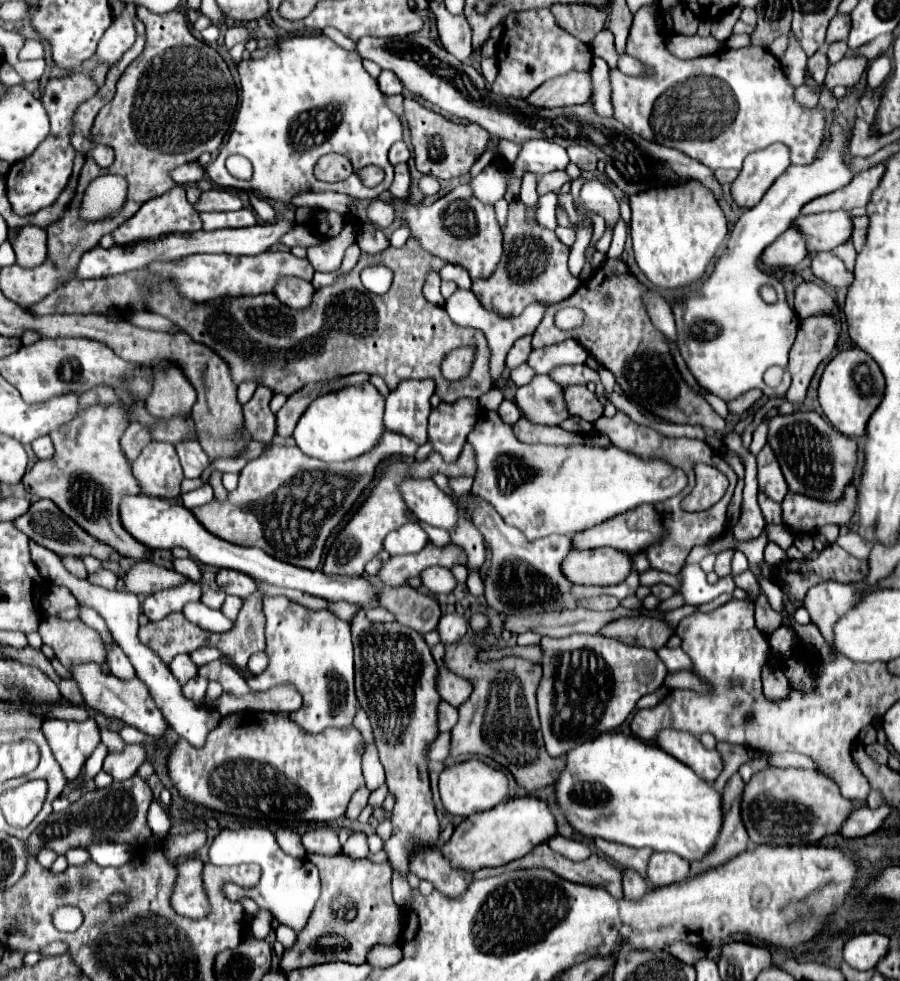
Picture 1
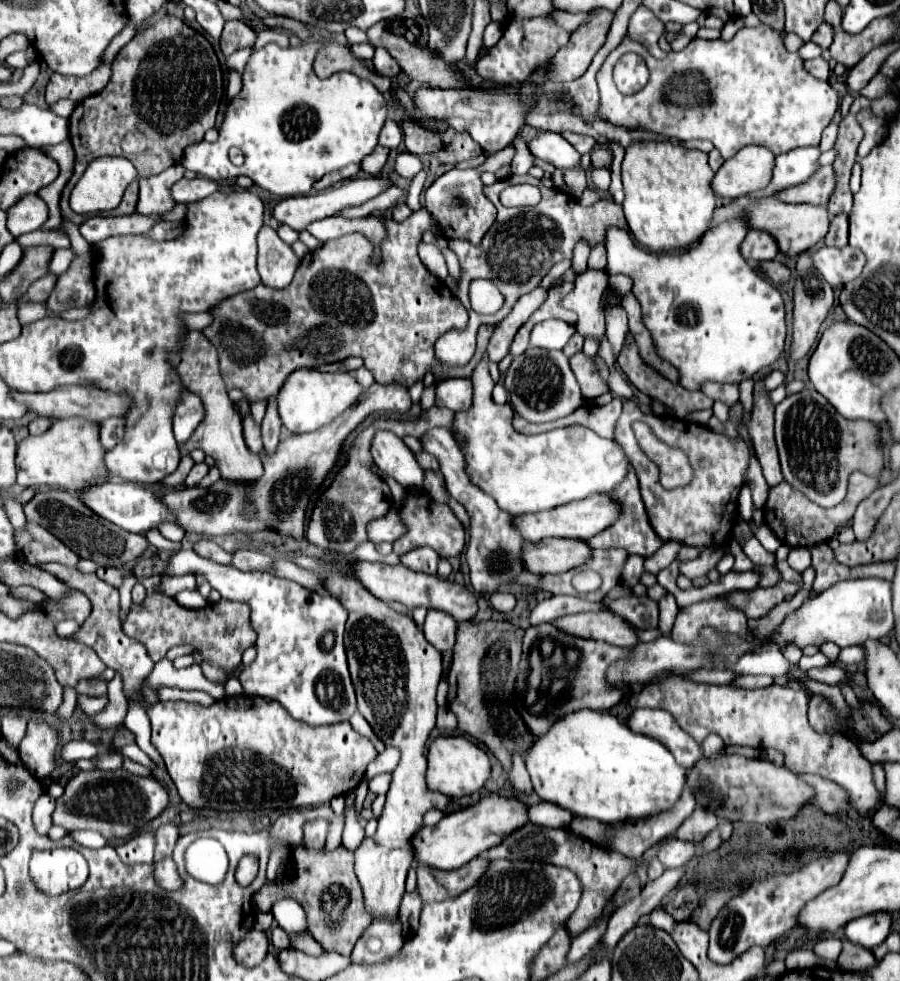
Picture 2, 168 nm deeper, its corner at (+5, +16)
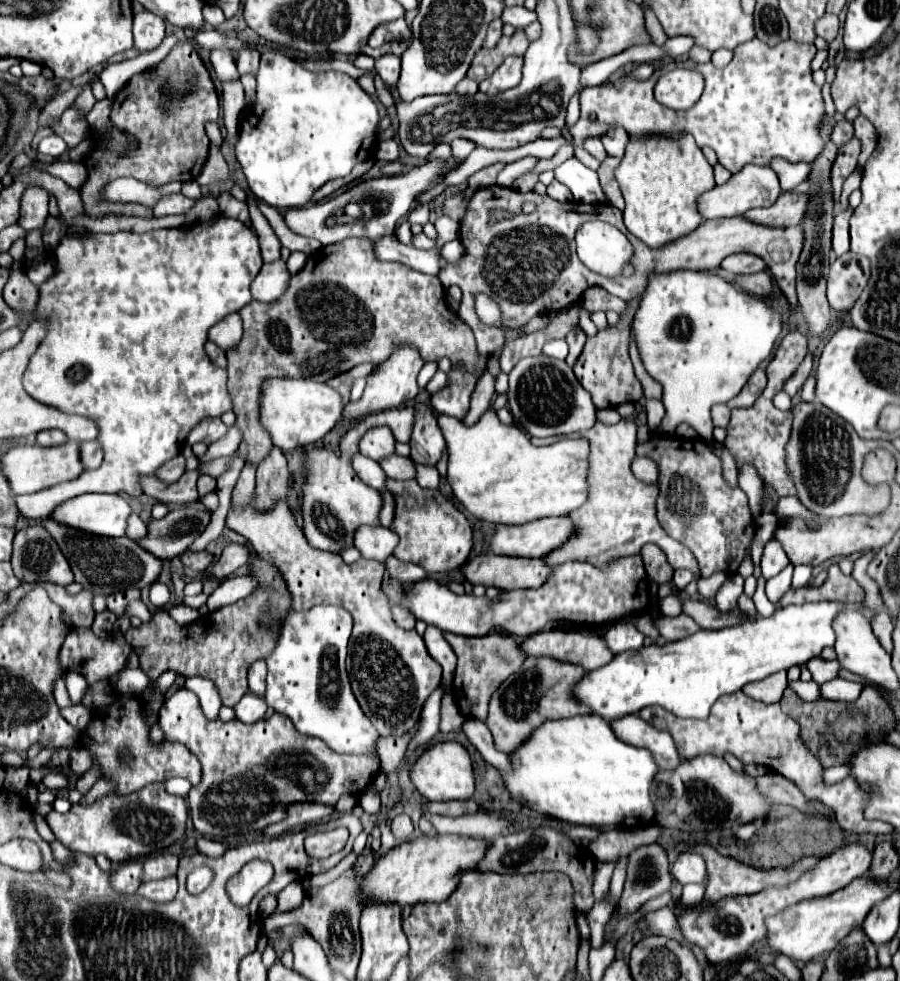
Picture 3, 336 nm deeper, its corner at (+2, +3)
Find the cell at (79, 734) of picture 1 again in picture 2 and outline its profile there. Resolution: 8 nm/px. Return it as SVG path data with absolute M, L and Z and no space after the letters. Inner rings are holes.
M31 720L27 734L19 746L19 756L23 764L39 778L49 776L55 770L57 752L59 752L59 734L51 726L39 720Z

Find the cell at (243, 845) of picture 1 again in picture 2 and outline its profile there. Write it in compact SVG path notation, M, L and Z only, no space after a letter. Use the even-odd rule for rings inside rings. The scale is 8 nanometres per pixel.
M283 898L273 904L273 916L285 932L307 932L307 918L303 906L293 898Z

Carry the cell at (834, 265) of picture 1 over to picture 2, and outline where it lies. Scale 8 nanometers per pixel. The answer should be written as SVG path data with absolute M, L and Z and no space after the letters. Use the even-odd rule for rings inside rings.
M821 246L813 252L813 262L817 270L823 274L823 278L835 288L845 286L847 282L855 280L863 266L865 266L865 254L859 248L829 248Z

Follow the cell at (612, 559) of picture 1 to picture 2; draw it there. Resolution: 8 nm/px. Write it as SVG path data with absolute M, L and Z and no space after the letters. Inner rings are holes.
M547 538L523 546L523 570L531 574L561 574L581 566L591 550L583 540Z

